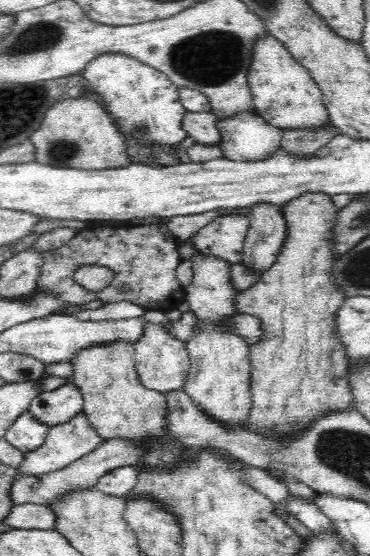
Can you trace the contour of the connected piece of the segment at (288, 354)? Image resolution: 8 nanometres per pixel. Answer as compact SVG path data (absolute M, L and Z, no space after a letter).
M304 192L299 196L293 197L293 200L288 200L285 204L282 204L280 211L284 216L287 232L285 240L281 245L281 252L277 256L277 262L271 265L260 278L257 284L251 286L247 290L237 292L235 294L235 307L237 312L241 314L247 314L254 316L261 321L262 335L261 338L250 349L250 365L251 365L251 408L249 417L249 426L259 433L275 433L275 435L294 435L296 432L302 431L305 427L308 427L317 417L326 415L330 412L346 411L352 409L353 395L350 391L348 368L350 360L347 359L347 351L343 347L343 341L339 339L337 335L337 323L335 323L335 314L337 310L341 308L341 304L345 302L345 293L343 289L333 283L333 277L331 277L331 268L336 264L336 256L333 251L333 231L331 228L335 226L335 218L337 218L337 212L340 210L333 205L333 199L331 195L326 195L325 192Z

